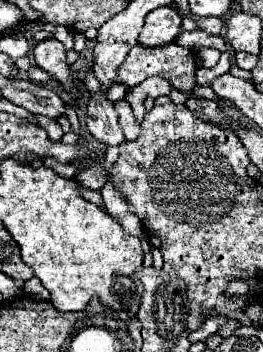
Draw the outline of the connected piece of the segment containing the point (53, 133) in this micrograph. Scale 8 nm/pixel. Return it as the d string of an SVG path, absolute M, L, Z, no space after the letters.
M32 115L32 121L36 121L36 125L40 125L42 129L46 129L50 141L58 141L64 135L62 129L60 129L60 125L56 121L52 121L52 119L44 119L40 115Z

